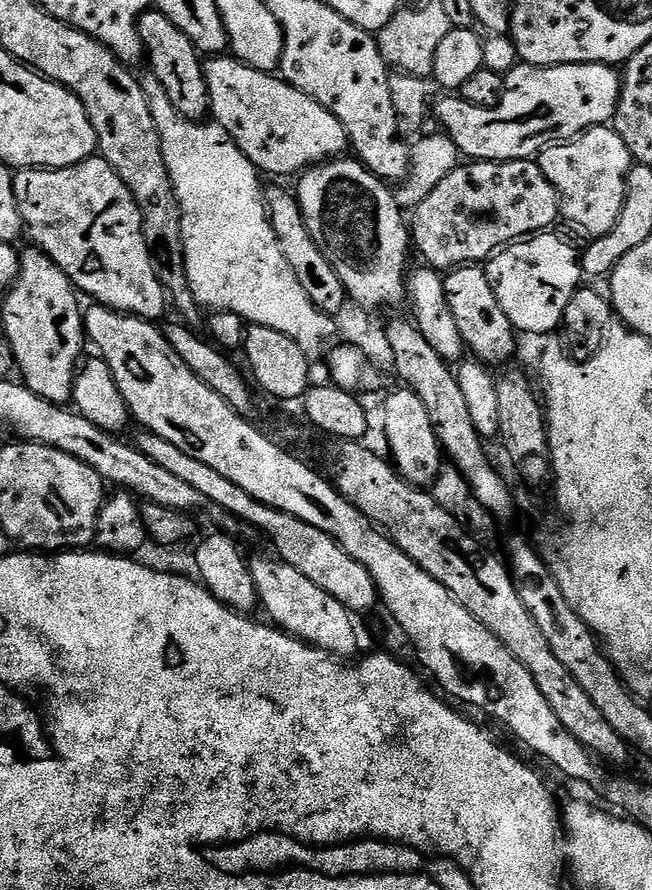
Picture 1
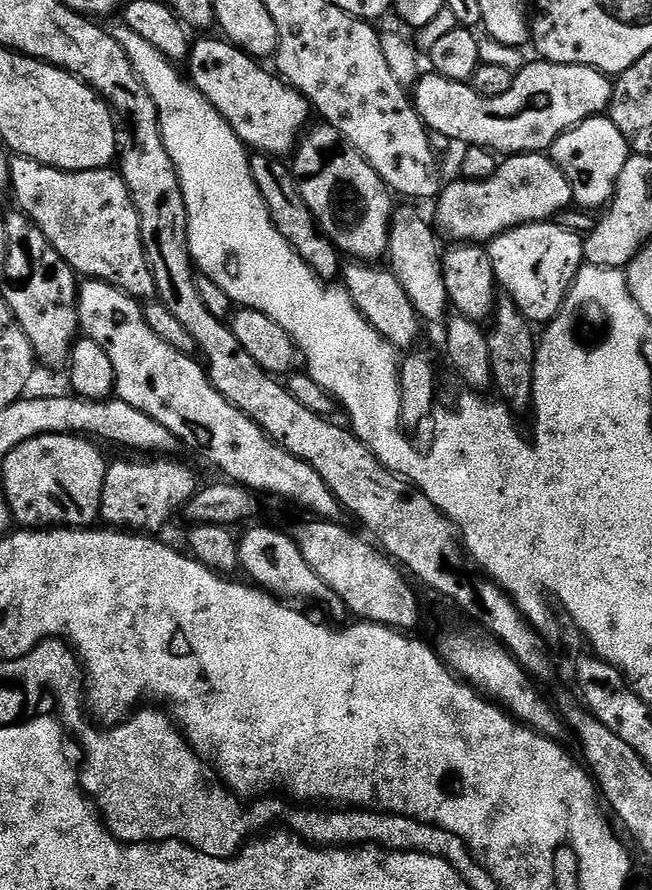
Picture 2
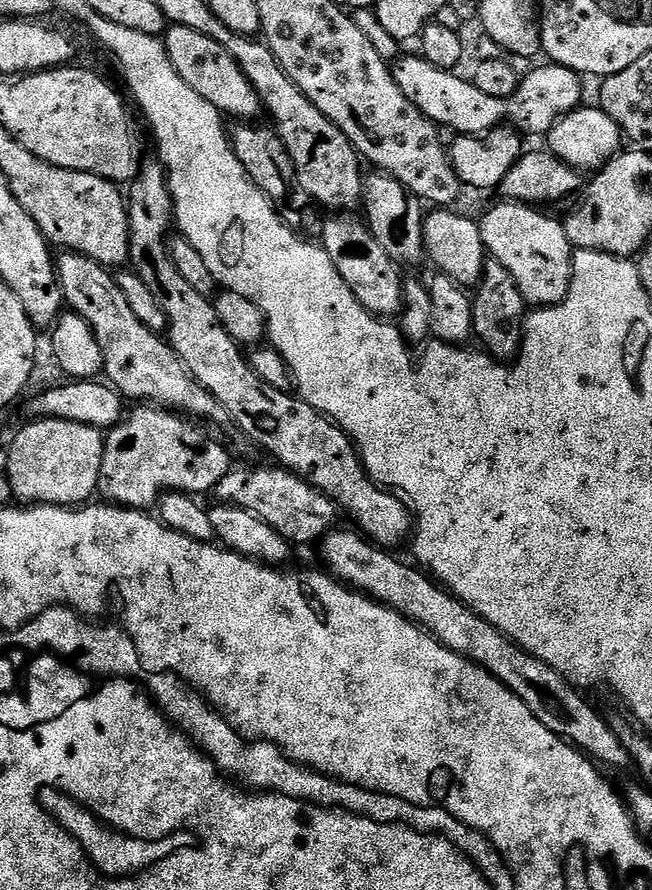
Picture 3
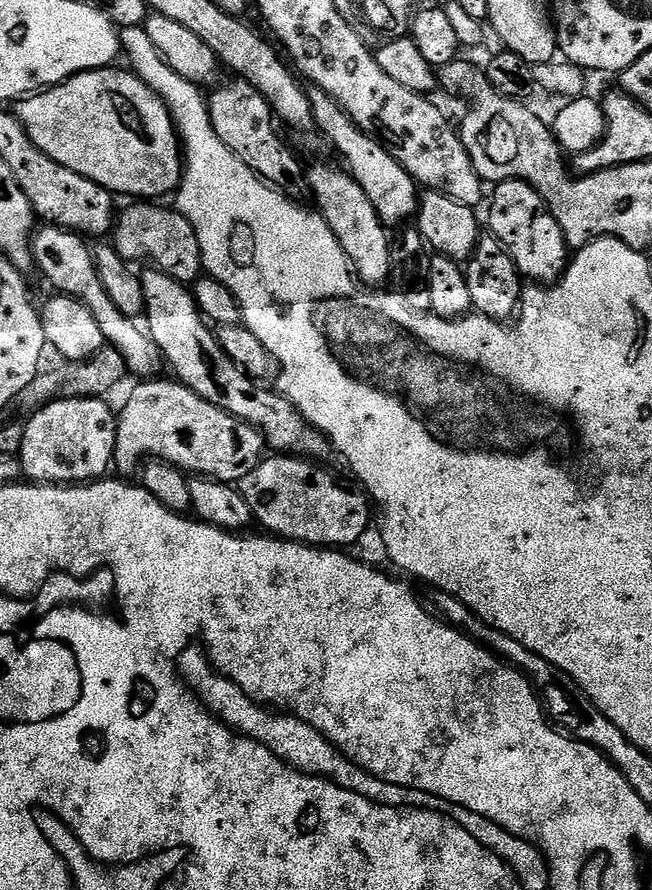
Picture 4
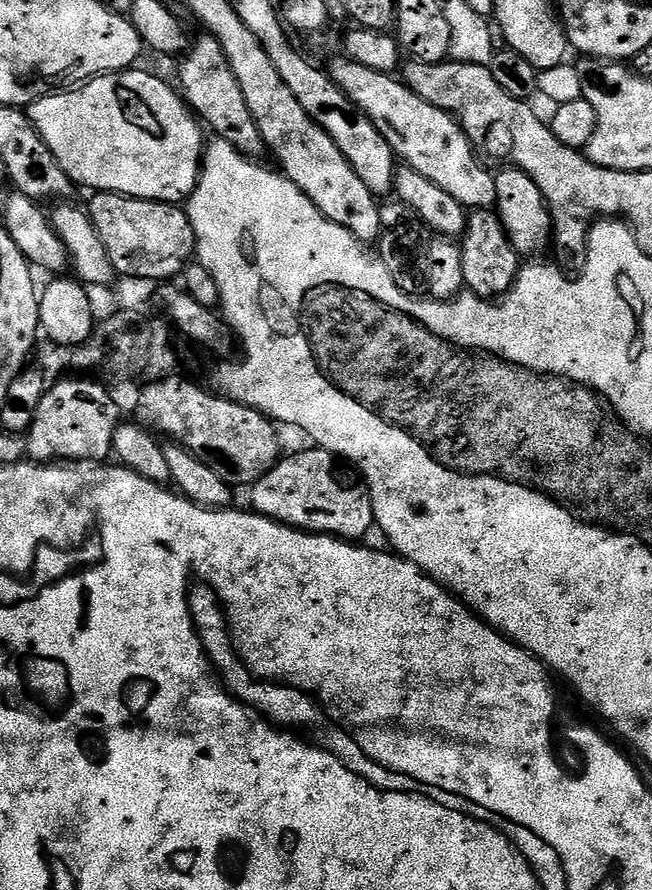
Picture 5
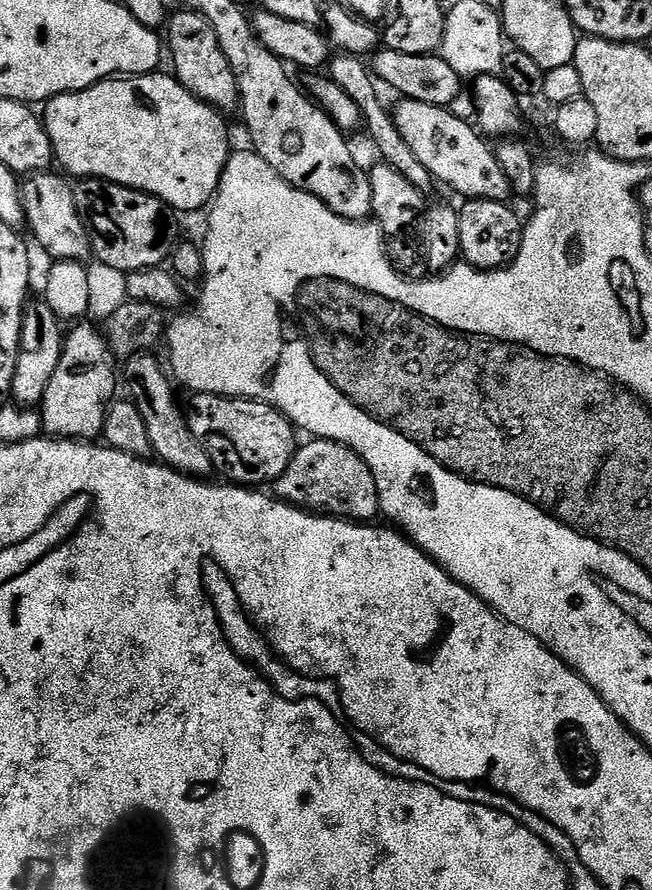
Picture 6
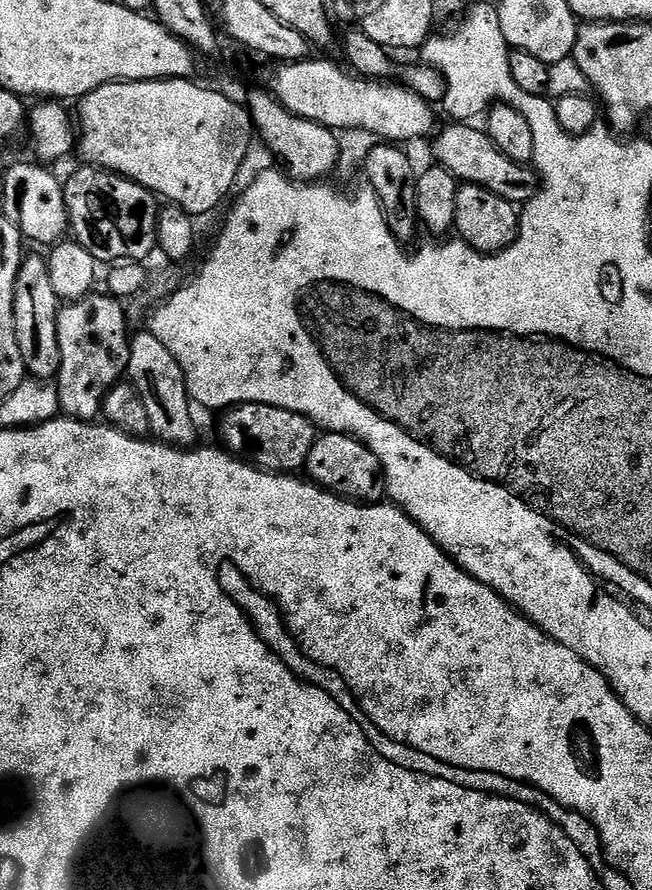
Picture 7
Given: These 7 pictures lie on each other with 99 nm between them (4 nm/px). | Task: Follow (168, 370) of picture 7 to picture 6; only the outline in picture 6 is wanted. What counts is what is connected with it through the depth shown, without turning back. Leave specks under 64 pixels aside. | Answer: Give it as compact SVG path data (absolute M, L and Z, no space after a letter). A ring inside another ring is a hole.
M154 355L132 356L126 360L122 368L123 379L125 376L129 380L128 388L132 391L129 392L130 399L138 406L138 411L146 422L146 431L150 434L152 456L159 463L167 464L169 468L174 468L177 472L184 473L185 476L211 477L214 469L210 462L210 454L206 454L206 450L202 450L202 442L194 438L188 425L185 409L176 401L177 389L165 365L163 363L160 365L152 356Z

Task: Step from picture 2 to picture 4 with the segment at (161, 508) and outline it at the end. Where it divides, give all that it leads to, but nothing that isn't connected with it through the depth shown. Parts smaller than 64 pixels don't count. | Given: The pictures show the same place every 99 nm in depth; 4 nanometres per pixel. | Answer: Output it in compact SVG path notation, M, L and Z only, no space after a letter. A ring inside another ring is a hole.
M148 378L140 384L128 396L124 409L119 409L116 422L116 455L114 457L114 468L121 477L128 476L137 471L149 458L164 460L173 464L185 474L199 474L210 480L219 480L221 484L235 485L250 470L260 465L262 457L266 452L264 437L260 435L258 428L251 428L246 422L226 414L218 406L206 402L194 390L190 390L185 384L175 379L160 380L161 378Z

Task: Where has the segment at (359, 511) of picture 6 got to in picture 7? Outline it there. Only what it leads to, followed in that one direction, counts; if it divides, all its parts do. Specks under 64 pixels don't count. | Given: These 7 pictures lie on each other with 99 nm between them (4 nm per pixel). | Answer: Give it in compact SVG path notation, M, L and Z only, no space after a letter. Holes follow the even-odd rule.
M324 432L317 435L308 455L306 476L311 483L335 492L345 500L379 504L386 496L384 467L378 460L378 454L374 454L374 450L365 446L357 436L348 436L344 432Z

